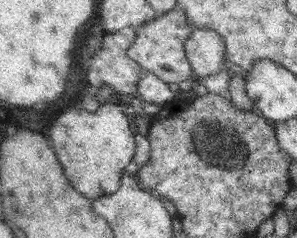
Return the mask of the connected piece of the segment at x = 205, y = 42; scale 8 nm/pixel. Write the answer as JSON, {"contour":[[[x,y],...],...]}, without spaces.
{"contour":[[[192,26],[185,43],[185,56],[196,78],[218,74],[225,68],[224,42],[213,30]]]}

